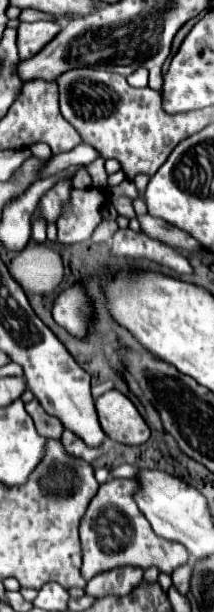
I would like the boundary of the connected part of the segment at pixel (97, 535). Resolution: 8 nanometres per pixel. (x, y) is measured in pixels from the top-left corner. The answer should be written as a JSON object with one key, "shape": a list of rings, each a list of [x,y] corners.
{"shape":[[[109,479],[103,483],[93,497],[85,517],[81,519],[81,575],[83,579],[91,579],[101,571],[109,571],[123,565],[137,565],[141,569],[147,569],[155,565],[161,573],[169,573],[189,561],[189,553],[181,543],[167,541],[159,537],[151,527],[145,515],[141,515],[135,495],[137,493],[137,481],[133,479]]]}

